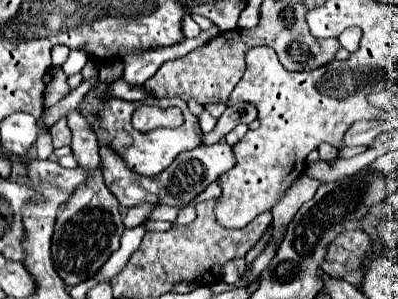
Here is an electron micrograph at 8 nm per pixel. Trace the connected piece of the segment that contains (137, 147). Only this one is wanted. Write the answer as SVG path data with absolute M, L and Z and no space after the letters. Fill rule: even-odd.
M99 81L93 85L93 89L81 99L79 103L79 113L85 117L89 129L97 135L97 143L99 147L111 147L123 161L125 165L139 173L139 175L145 175L145 177L155 177L159 175L163 169L167 169L173 159L183 153L183 151L191 151L195 147L201 145L201 127L199 127L199 121L197 117L187 109L187 103L183 99L179 98L162 98L162 99L143 99L143 101L123 101L119 97L113 97L109 95L109 81ZM143 103L157 103L157 105L163 105L163 107L179 107L185 115L185 123L181 127L174 129L159 128L157 131L151 131L151 133L139 133L131 127L131 115L135 111L137 105L143 105Z

